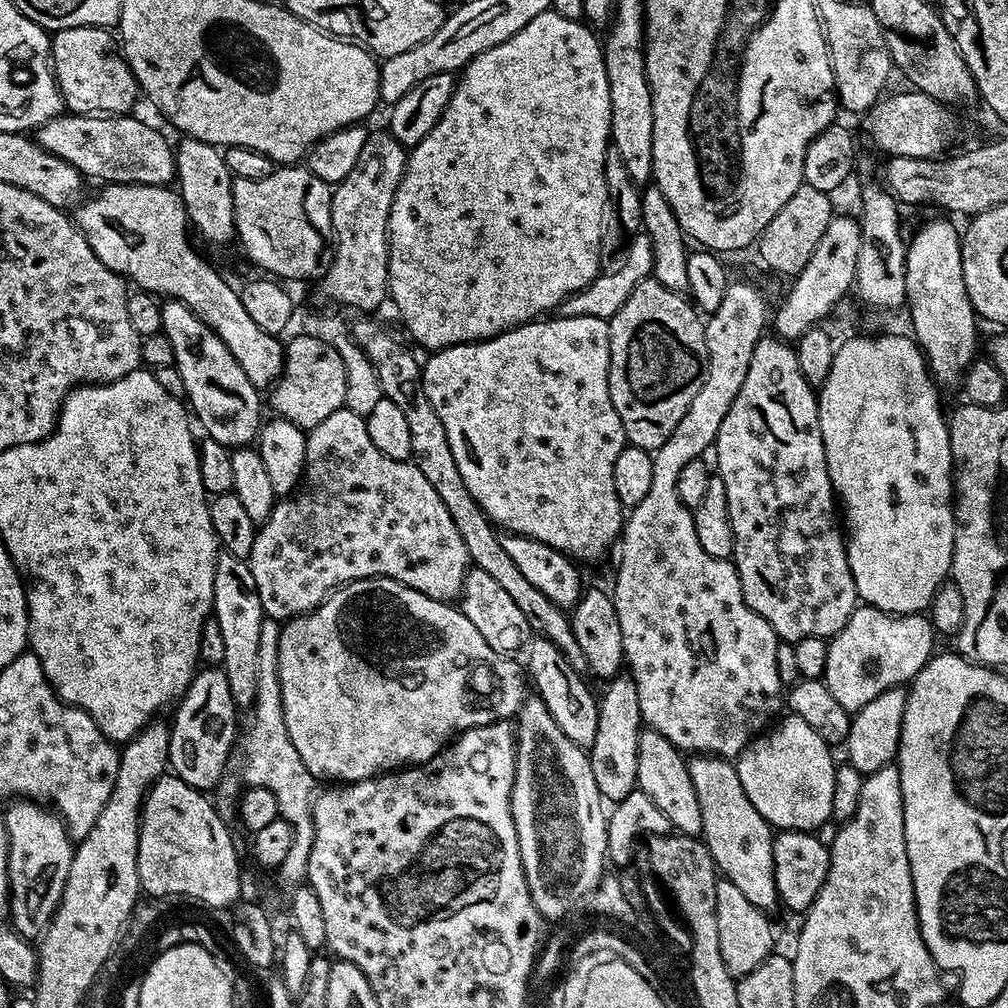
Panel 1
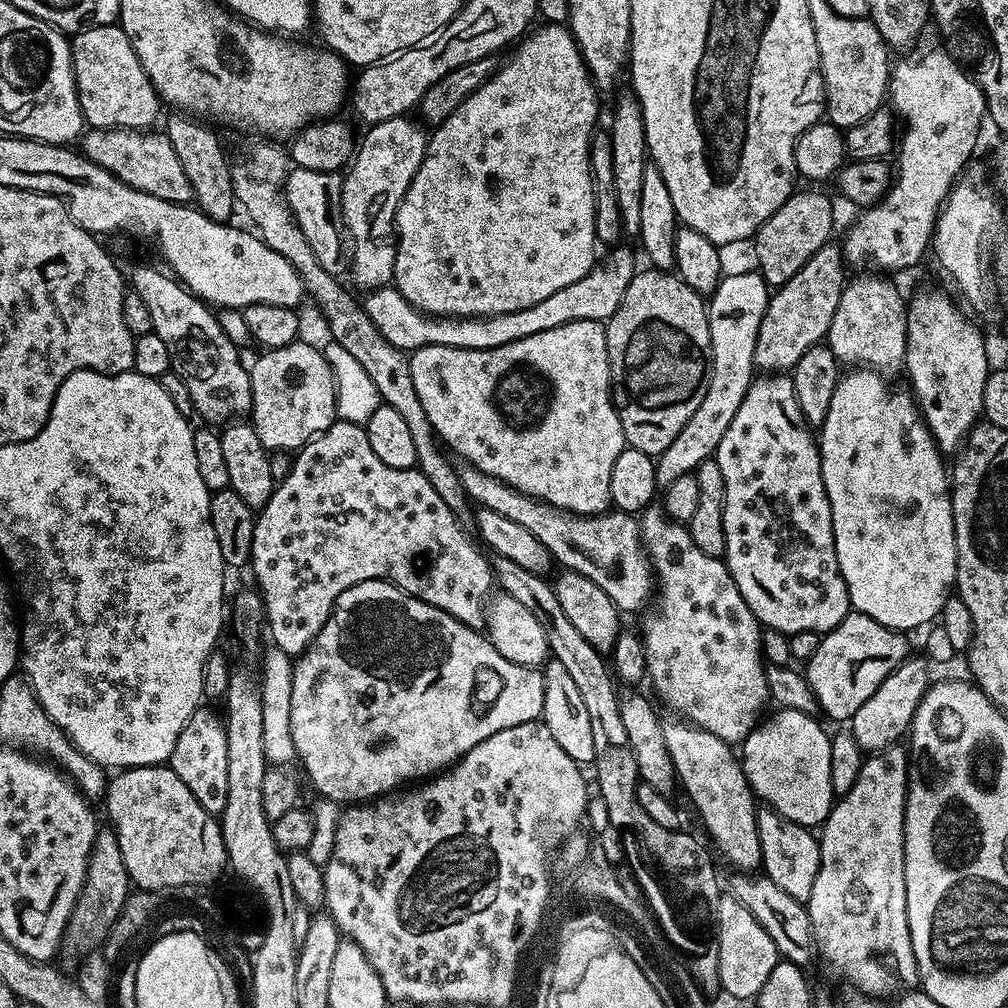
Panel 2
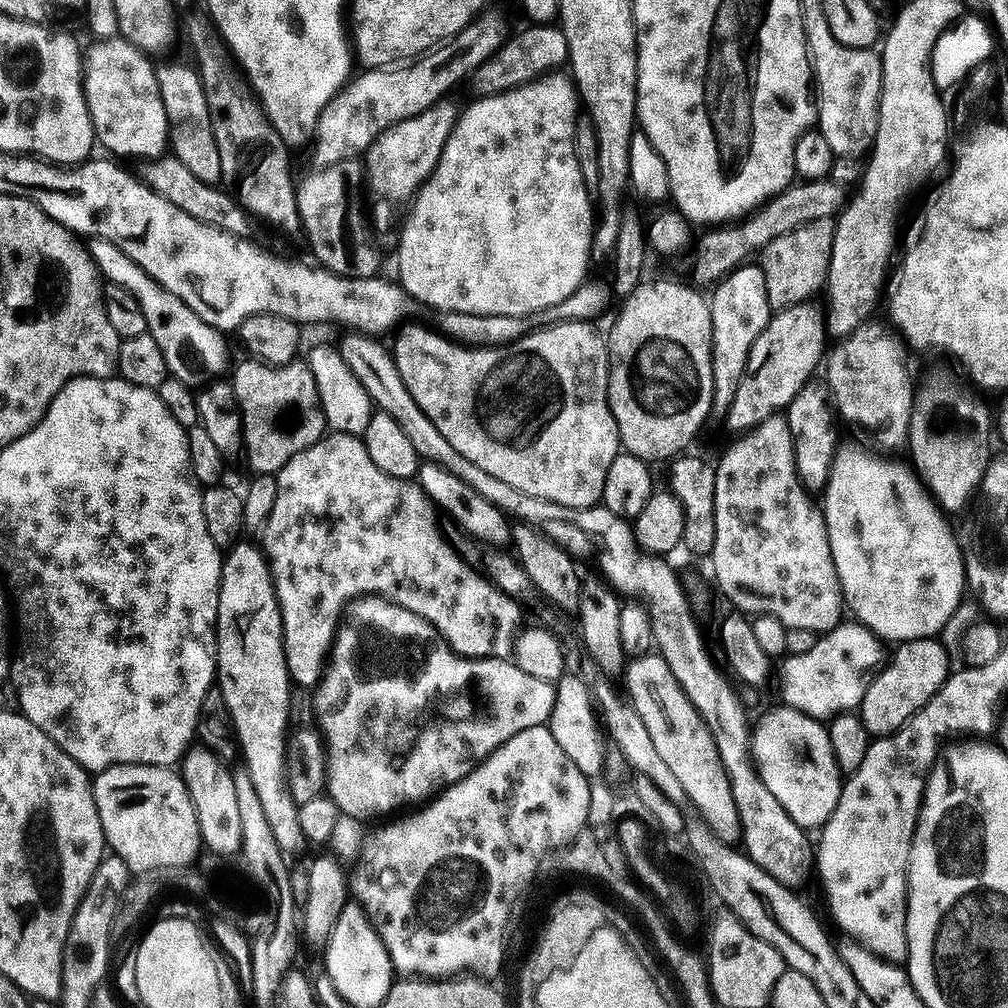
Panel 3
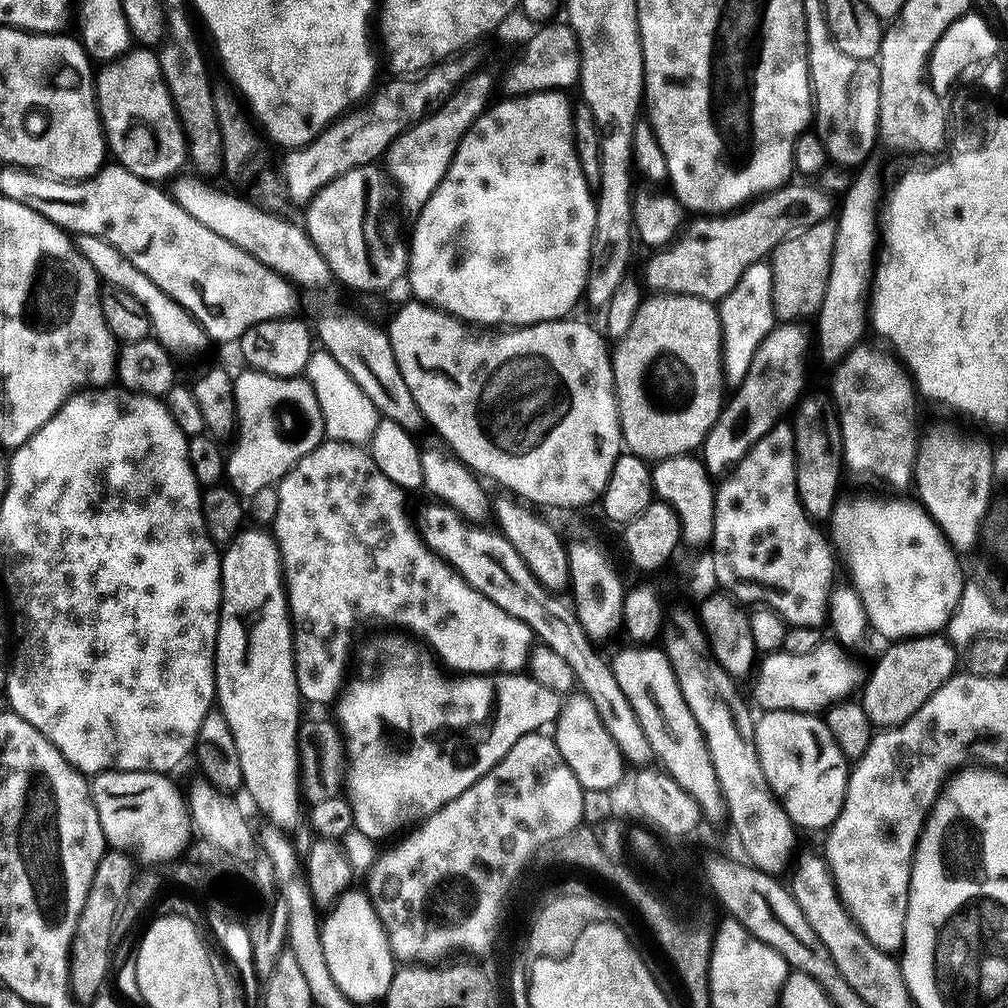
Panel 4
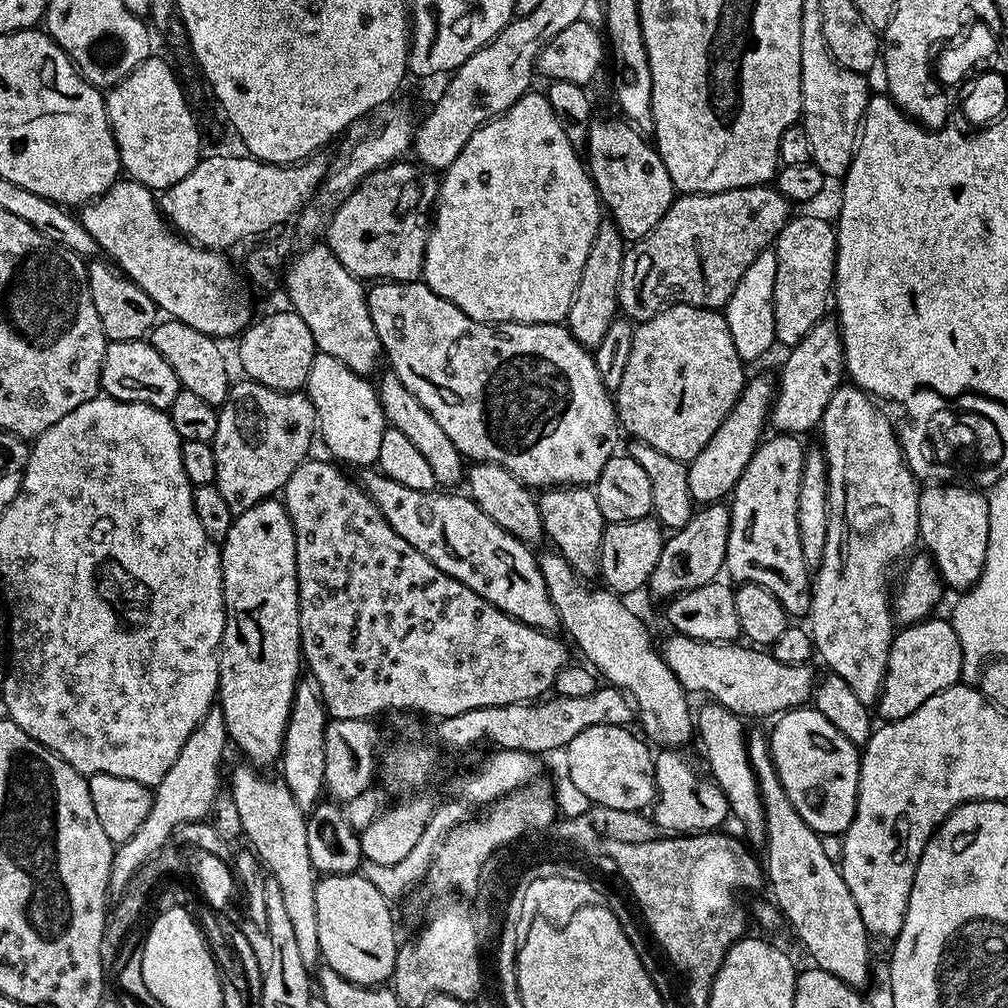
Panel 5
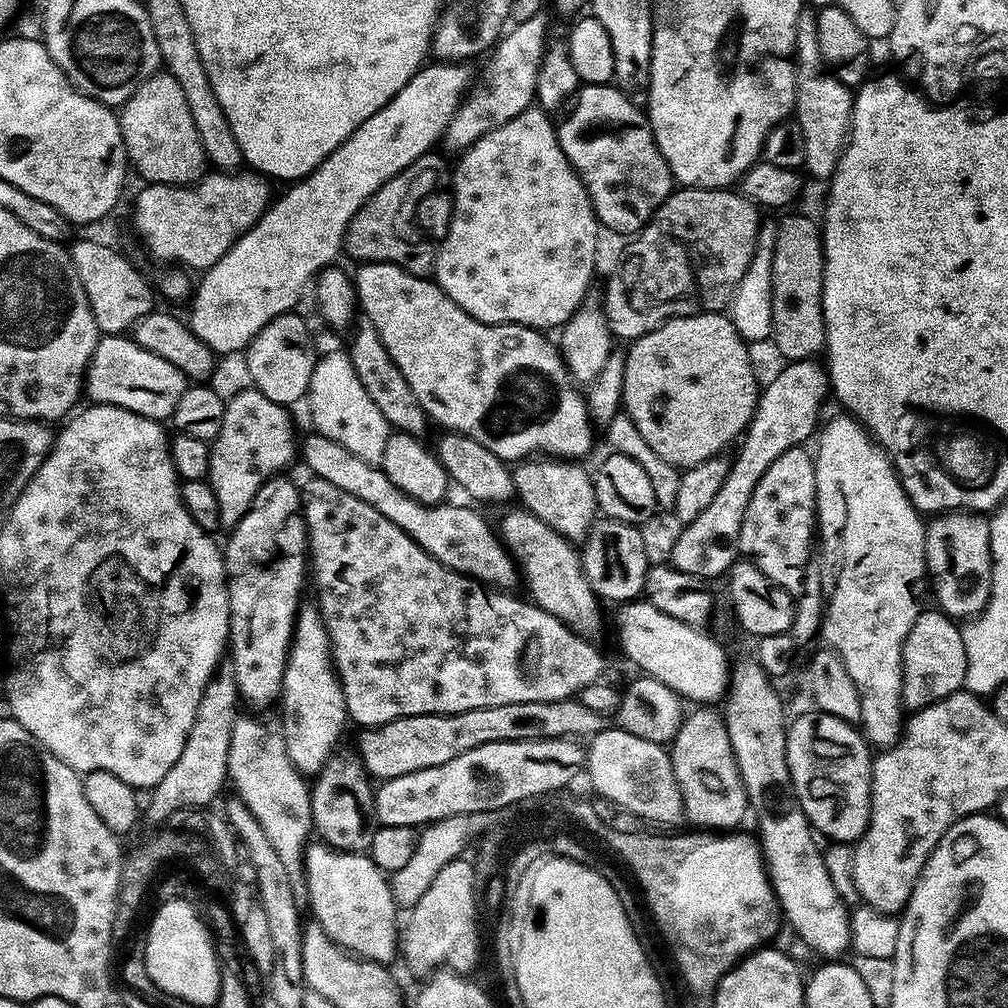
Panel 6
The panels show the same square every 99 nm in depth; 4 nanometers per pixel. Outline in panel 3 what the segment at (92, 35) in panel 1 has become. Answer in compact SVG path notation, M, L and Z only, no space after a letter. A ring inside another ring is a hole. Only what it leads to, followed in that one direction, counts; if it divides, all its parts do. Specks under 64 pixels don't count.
M100 38L92 44L82 56L82 75L84 77L84 97L86 98L86 106L88 107L88 113L92 119L92 131L95 139L104 148L113 148L117 152L115 155L120 156L144 156L140 158L155 158L165 153L166 145L169 143L168 138L168 119L166 118L166 106L162 102L162 94L160 93L160 87L158 86L158 78L156 77L156 68L154 64L151 64L149 53L142 52L136 48L129 40L123 38Z

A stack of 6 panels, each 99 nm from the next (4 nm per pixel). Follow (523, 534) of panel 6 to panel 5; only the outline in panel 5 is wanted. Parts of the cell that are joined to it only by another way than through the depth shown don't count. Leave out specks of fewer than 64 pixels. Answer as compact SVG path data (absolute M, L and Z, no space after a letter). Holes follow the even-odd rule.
M548 550L539 561L542 578L560 615L560 625L568 631L567 639L580 647L581 654L589 660L585 661L601 677L604 675L611 687L627 693L638 713L638 724L640 720L644 727L643 735L656 746L684 746L680 744L691 736L693 739L694 712L688 709L689 693L678 682L674 670L670 670L661 649L652 648L647 626L620 601L623 599L617 593L585 583L559 552Z

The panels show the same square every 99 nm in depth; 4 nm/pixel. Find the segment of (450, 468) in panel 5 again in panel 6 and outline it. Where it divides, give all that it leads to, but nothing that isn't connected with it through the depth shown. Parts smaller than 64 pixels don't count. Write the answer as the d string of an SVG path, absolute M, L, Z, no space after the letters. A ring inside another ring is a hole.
M367 322L355 325L356 333L352 336L352 345L346 348L350 362L354 366L354 374L358 374L358 382L366 386L366 394L370 394L370 399L382 410L382 418L395 431L405 432L411 436L423 437L423 432L430 427L430 421L424 407L414 398L414 390L410 390L410 382L402 378L402 370L394 366L394 358L390 358L390 350L382 346L382 338L378 330Z

